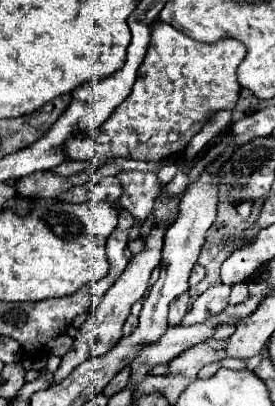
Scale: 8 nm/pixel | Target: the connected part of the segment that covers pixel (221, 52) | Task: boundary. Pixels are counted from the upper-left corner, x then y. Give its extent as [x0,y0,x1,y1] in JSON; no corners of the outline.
[64,21,246,161]

